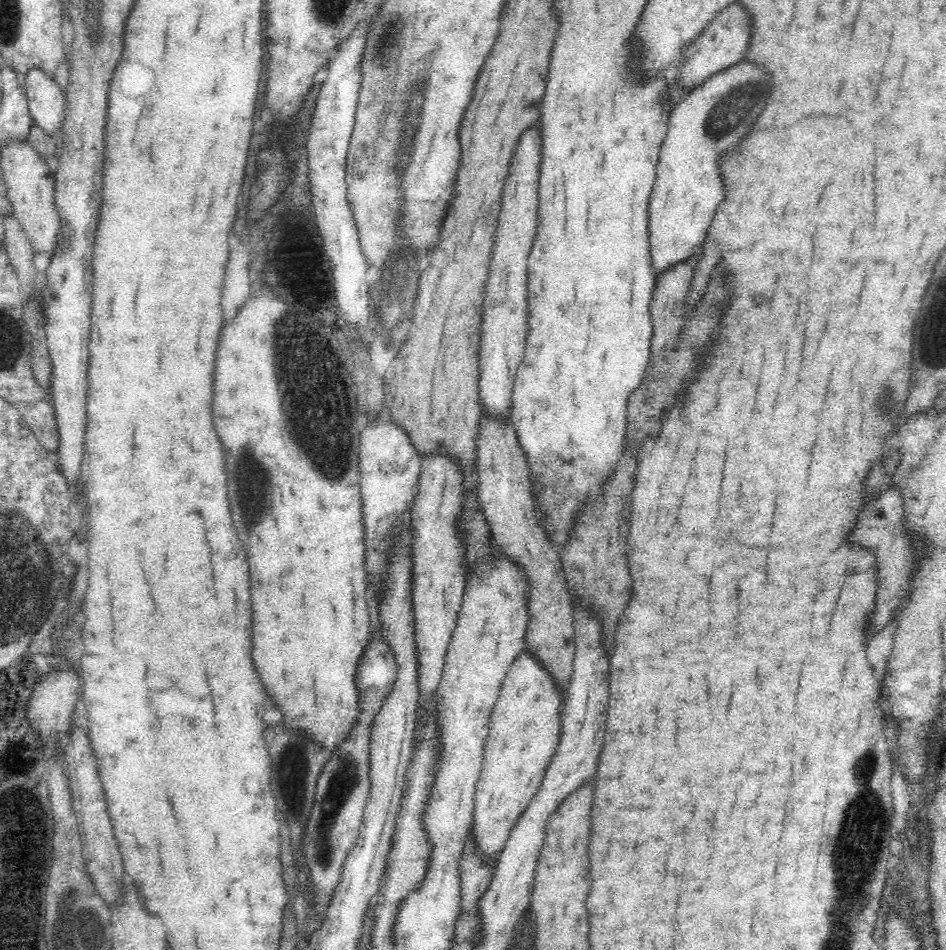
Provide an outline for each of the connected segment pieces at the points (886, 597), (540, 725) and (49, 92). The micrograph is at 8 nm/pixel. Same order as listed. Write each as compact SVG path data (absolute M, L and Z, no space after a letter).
M899 449L888 450L888 456L884 464L880 468L876 468L870 476L868 476L867 488L868 492L876 492L876 488L882 488L886 491L882 492L878 498L872 500L868 504L864 513L860 516L859 523L856 524L854 541L861 542L863 545L878 550L878 563L880 569L878 592L876 592L876 612L872 614L872 618L868 620L870 627L870 635L877 630L883 629L891 620L893 612L897 608L897 604L907 589L909 583L909 574L911 573L911 562L915 557L912 546L908 541L904 540L904 528L902 526L903 506L898 491L894 491L891 486L891 476L896 472L898 460L900 460Z
M526 647L510 664L499 690L476 786L472 827L484 855L498 858L514 823L538 792L560 744L563 699L560 683Z
M37 68L28 72L24 84L33 124L48 136L58 138L65 119L64 94L59 85Z

